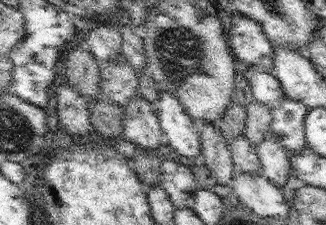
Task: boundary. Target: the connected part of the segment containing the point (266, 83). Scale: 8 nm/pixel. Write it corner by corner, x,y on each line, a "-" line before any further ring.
242,67
245,77
252,86
253,95
257,101
262,101
268,109
278,107
278,101
285,97
280,81
266,71
264,67

